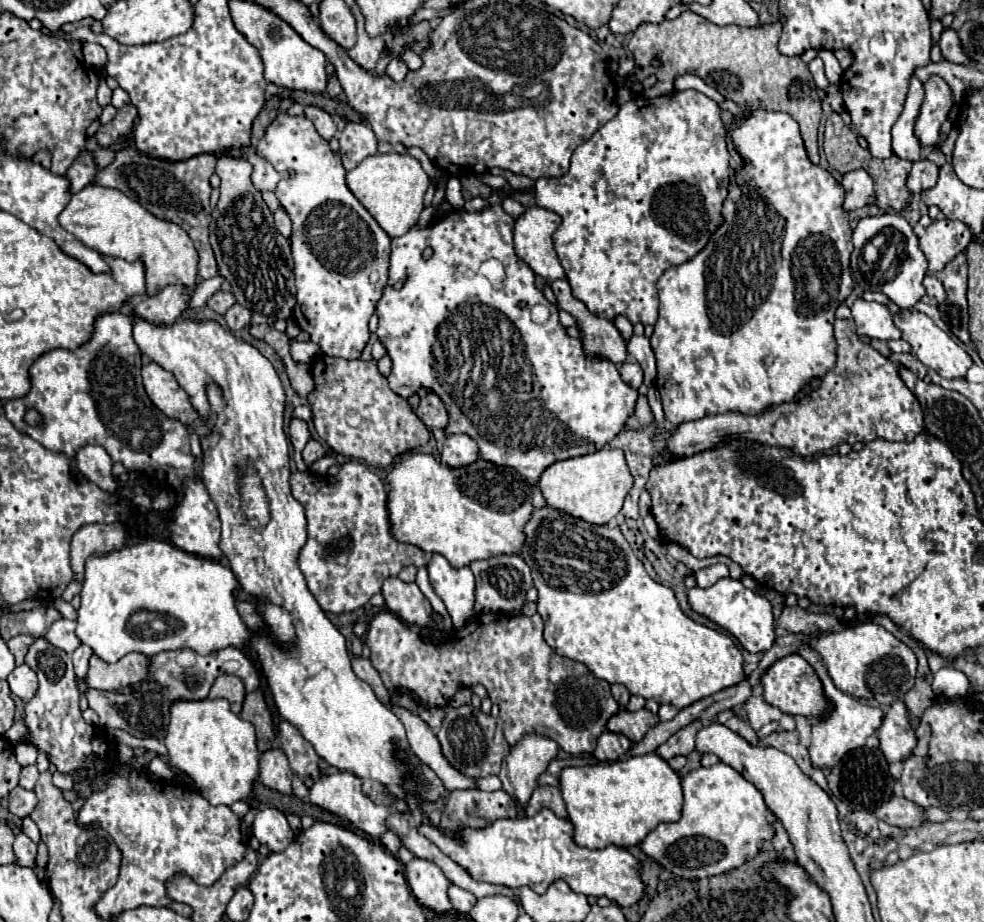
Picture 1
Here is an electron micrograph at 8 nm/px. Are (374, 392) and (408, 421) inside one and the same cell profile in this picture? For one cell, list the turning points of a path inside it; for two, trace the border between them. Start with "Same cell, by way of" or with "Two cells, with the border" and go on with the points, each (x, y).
Same cell, by way of (389, 408)

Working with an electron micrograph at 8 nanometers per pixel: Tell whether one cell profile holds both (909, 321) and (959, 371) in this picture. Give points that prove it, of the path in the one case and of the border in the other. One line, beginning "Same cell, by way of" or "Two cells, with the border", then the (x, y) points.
Same cell, by way of (957, 361)

